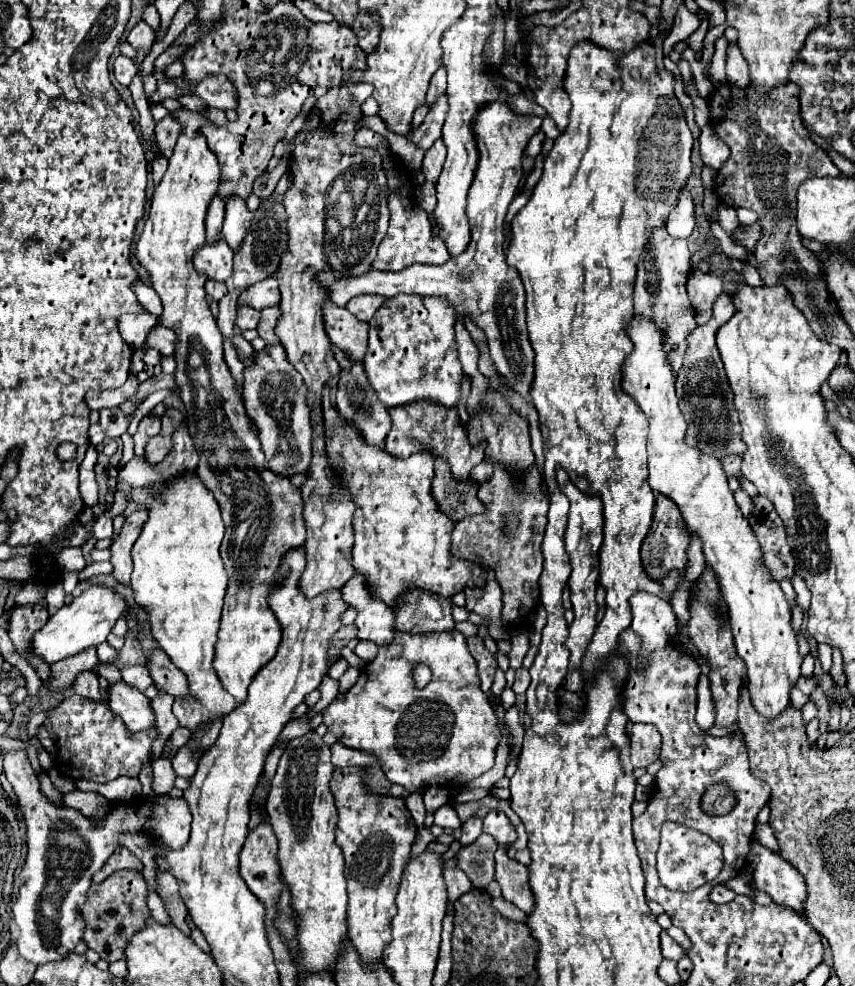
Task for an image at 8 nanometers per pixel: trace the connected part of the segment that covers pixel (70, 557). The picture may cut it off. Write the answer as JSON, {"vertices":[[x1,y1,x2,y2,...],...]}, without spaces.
{"vertices":[[77,547,61,549,61,553,57,553,55,561,61,571,81,571,87,565,81,549,77,549]]}

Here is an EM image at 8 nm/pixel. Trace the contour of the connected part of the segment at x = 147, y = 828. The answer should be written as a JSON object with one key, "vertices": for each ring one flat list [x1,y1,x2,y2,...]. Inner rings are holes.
{"vertices":[[11,751,3,757,3,769,13,785,17,795,17,805,23,813,27,827,27,861,19,875,19,895,13,905,13,919,19,927,19,937,15,941,21,957,33,965,45,965,59,961,65,953,73,951,79,943,85,923,79,913,79,907,85,903,85,893,91,887,93,875,105,865,111,853,121,845,119,835,123,833,147,833,151,839,165,843,169,849,181,849,191,831,192,815,183,797,157,795,157,805,145,805,145,801,121,801,117,807,95,823,89,817,81,815,77,809,57,805,43,795,35,769,31,767,23,751],[51,901,55,905,53,921,59,931,41,931,41,905]]}

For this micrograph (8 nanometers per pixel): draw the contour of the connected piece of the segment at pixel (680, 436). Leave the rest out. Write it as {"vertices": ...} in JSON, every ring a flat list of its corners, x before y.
{"vertices":[[635,315,633,323,627,325,627,333,633,341,633,353,625,357,621,385,649,419,649,485,653,491,669,497,679,507,689,533,701,537,705,561,719,577,729,607,737,653,747,665,747,687,753,707,767,717,779,715,789,705,789,691,801,675,803,661,791,627,791,607,779,583,773,581,769,569,761,565,761,547,727,487,723,465,719,459,703,455,685,443,687,423,675,395,675,371,663,351,663,331,655,321]]}

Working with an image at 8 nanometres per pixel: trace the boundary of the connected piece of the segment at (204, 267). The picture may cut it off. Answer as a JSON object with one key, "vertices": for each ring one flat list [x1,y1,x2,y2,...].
{"vertices":[[217,241,213,245,205,245,195,253,195,269,213,281,227,281,233,265,233,251,227,241]]}

